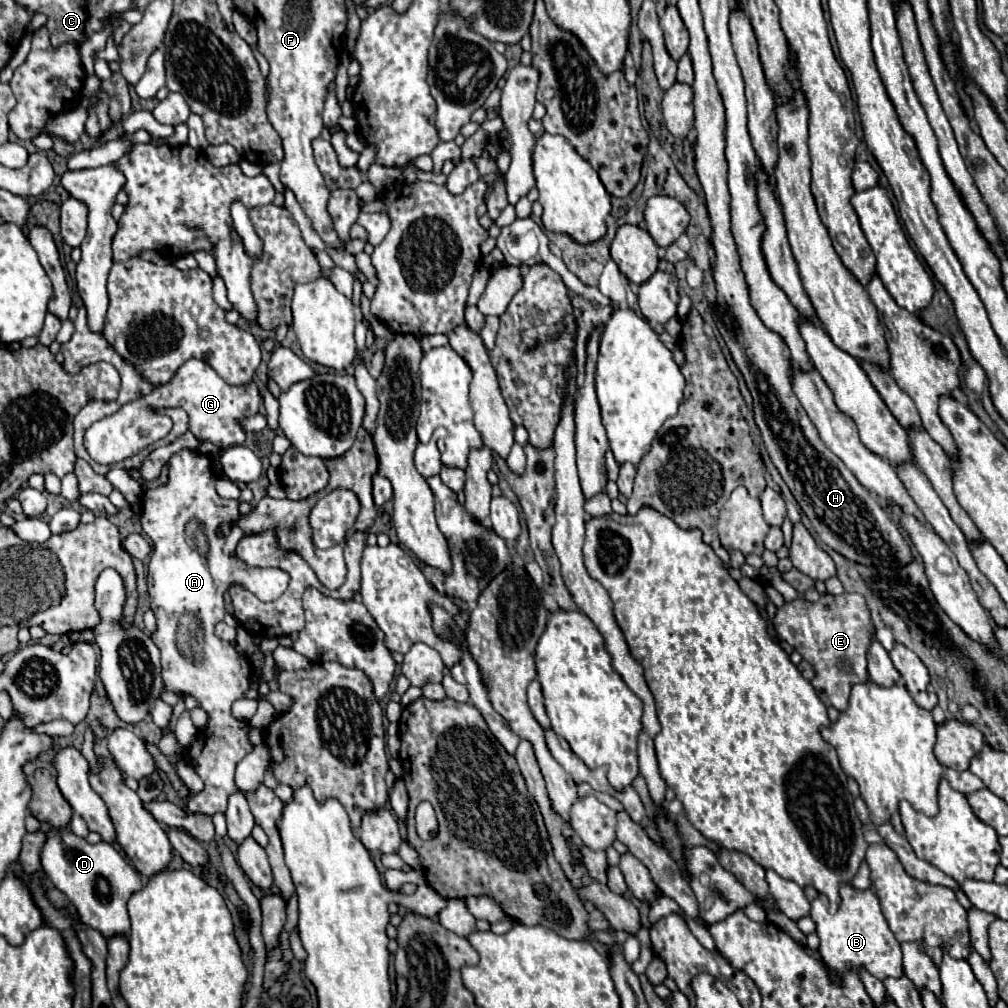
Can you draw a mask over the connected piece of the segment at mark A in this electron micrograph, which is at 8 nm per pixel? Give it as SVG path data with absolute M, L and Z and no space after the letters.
M181 450L179 454L173 454L169 460L169 482L155 490L145 490L143 494L143 512L141 512L141 526L153 540L153 552L149 562L149 598L151 598L151 610L157 618L157 632L151 636L157 648L161 650L161 664L163 664L163 684L165 690L181 692L183 696L195 696L201 702L201 708L209 714L209 724L203 728L203 736L197 736L197 740L187 748L187 756L191 758L195 772L203 778L205 788L197 796L189 796L187 808L189 812L203 812L203 814L215 814L225 812L227 808L227 796L237 792L235 786L235 766L237 762L249 754L253 748L247 742L247 730L249 724L241 722L231 716L231 704L237 698L243 698L243 694L249 690L249 676L251 676L251 664L245 654L239 654L229 642L219 640L213 634L215 622L223 618L223 594L229 588L229 584L239 582L241 586L253 590L253 594L259 600L275 600L279 598L285 588L289 586L289 574L281 572L281 568L255 568L239 560L237 556L229 556L223 552L225 536L219 536L219 528L223 524L231 524L237 520L237 500L225 500L217 496L215 492L215 476L211 470L211 458L205 454L199 454L195 450Z

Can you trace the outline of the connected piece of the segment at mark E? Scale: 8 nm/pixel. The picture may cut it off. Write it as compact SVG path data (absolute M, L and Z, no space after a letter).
M843 592L841 596L825 594L815 604L797 598L777 608L773 626L777 638L789 642L813 666L815 678L811 684L821 694L825 704L843 712L849 704L849 692L853 684L865 684L865 680L869 680L867 652L875 628L865 606L865 598L851 592Z

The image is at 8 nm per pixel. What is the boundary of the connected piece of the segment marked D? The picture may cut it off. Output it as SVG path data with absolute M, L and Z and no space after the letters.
M49 828L47 840L41 846L41 866L47 880L67 894L85 924L99 930L105 938L129 934L127 902L143 884L137 870L133 870L133 866L129 866L109 842L101 840L97 844L89 844L67 828Z

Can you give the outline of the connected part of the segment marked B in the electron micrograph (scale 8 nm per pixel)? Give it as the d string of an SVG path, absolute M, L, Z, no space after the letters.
M841 886L841 906L837 912L829 912L829 900L825 896L817 896L811 902L811 918L817 924L817 936L821 938L819 954L823 962L845 974L847 968L859 972L861 968L869 974L877 976L879 980L903 976L901 968L901 946L895 940L893 932L889 930L887 920L881 914L879 898L871 890L853 890L853 886Z

